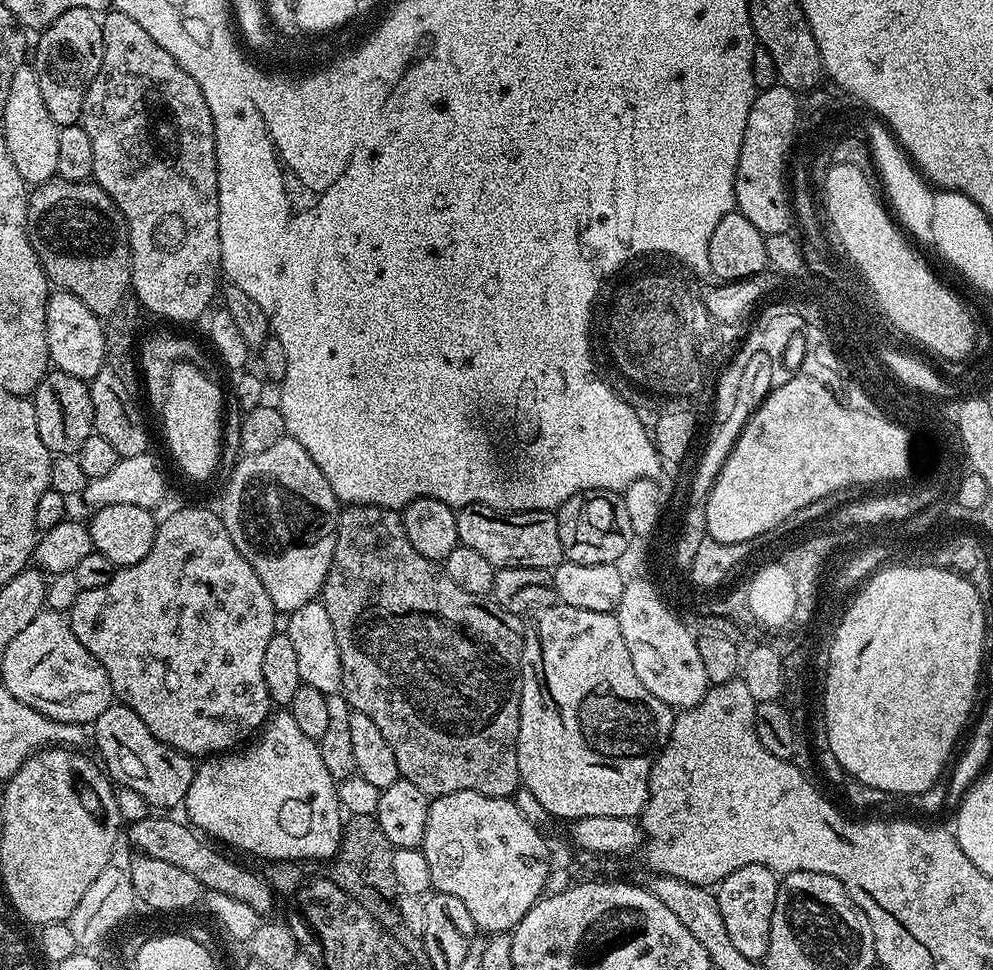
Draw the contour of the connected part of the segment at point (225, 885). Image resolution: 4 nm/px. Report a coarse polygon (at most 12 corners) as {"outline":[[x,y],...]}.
{"outline":[[150,814],[127,827],[143,855],[242,901],[261,916],[271,883],[187,823]]}

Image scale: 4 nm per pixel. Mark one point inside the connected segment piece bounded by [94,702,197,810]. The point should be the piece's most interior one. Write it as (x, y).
(130, 755)

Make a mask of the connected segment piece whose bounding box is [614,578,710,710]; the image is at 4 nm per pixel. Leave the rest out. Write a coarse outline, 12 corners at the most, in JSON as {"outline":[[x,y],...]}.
{"outline":[[629,579],[614,614],[634,674],[668,707],[710,687],[698,640]]}

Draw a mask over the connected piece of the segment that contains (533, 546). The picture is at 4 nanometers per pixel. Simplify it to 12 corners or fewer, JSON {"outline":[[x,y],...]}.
{"outline":[[467,504],[460,544],[495,568],[563,564],[556,512]]}

